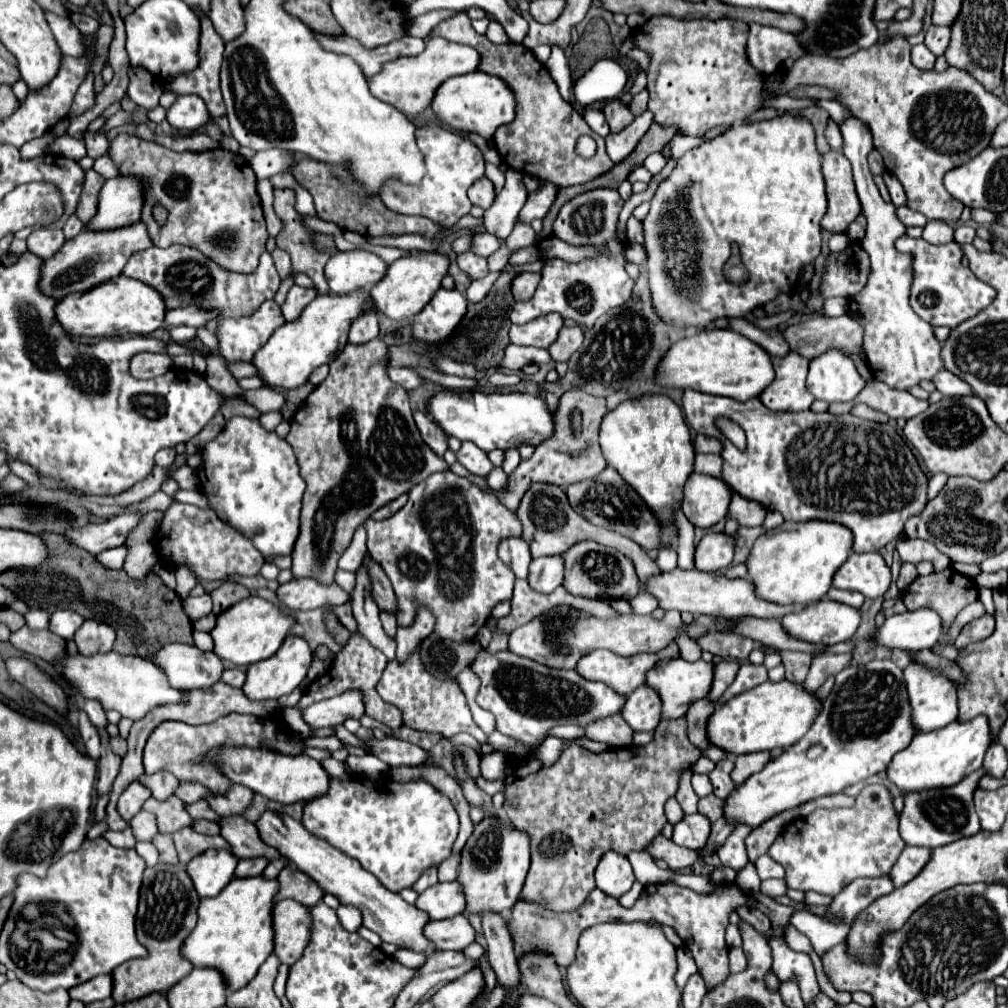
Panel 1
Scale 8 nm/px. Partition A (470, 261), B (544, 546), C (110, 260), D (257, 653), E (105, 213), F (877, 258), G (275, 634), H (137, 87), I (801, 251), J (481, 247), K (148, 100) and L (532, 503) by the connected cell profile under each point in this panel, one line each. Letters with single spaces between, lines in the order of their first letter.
A
B L
C
D G
E
F
H K
I
J

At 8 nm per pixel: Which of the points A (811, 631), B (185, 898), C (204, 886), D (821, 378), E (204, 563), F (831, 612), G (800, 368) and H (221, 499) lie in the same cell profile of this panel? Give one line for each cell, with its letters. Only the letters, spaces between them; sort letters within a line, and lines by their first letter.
A F
B
C
D
E
G
H

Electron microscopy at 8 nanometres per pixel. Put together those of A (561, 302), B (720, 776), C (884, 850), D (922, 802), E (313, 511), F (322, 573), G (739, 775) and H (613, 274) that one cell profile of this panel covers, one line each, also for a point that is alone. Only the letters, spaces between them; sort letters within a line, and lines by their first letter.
A H
B
C
D
E F
G

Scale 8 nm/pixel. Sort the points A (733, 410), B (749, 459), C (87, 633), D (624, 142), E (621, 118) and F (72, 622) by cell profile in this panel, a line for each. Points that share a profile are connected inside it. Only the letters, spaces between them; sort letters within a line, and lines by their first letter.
A B
C
D
E
F

